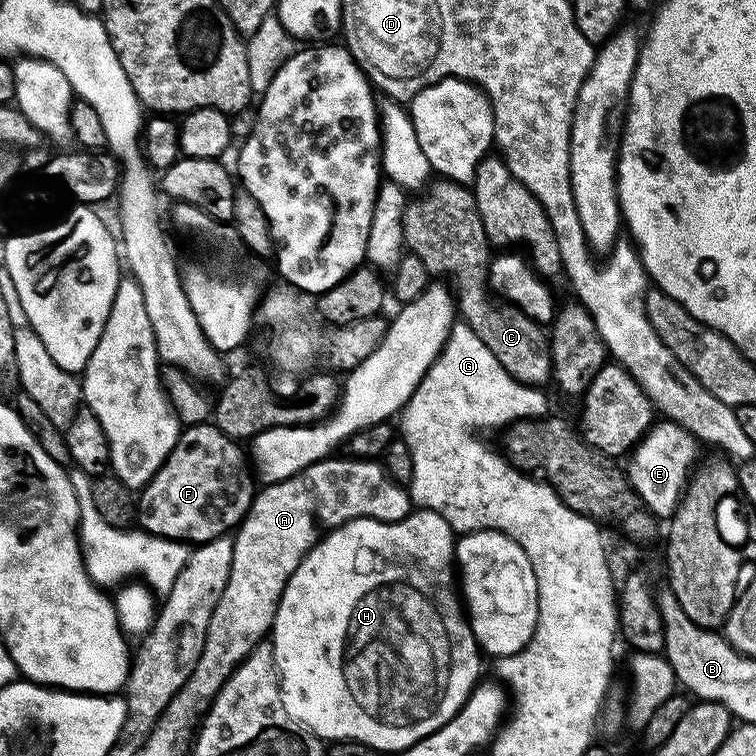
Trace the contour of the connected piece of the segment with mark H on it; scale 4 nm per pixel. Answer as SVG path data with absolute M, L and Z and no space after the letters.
M413 510L409 512L408 517L404 520L395 520L389 524L383 524L381 520L351 520L345 524L341 524L338 528L333 528L327 534L321 535L320 540L313 546L311 550L304 555L304 560L294 570L294 574L286 582L286 590L280 599L280 605L276 611L276 617L272 623L272 631L270 633L270 643L272 653L276 659L276 674L280 677L280 693L282 694L282 702L286 706L286 714L290 714L290 718L294 718L296 723L313 732L315 736L319 736L325 742L339 742L342 740L356 740L359 744L365 744L371 748L375 748L377 753L396 752L403 753L405 748L411 744L417 744L422 738L426 738L431 732L436 732L446 722L450 722L457 714L458 710L468 701L468 695L472 689L476 687L480 676L480 656L482 657L482 649L476 642L476 635L472 632L472 625L468 622L465 605L462 603L461 593L458 591L458 576L454 571L454 561L456 558L456 542L457 537L452 531L449 520L442 518L442 514L430 512L427 510Z

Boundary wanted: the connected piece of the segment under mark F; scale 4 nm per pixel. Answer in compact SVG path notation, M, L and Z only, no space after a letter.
M205 422L185 427L166 462L150 478L150 482L138 492L138 524L152 536L167 540L205 544L219 536L231 533L250 510L258 491L249 457L239 443L228 436L215 423Z

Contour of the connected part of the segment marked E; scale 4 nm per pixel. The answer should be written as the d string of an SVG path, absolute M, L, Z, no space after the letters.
M667 423L659 424L649 428L648 435L632 449L627 457L626 475L628 483L648 511L657 518L668 518L676 511L676 505L690 479L690 469L693 467L692 448L688 444L676 444L672 437L673 429Z

